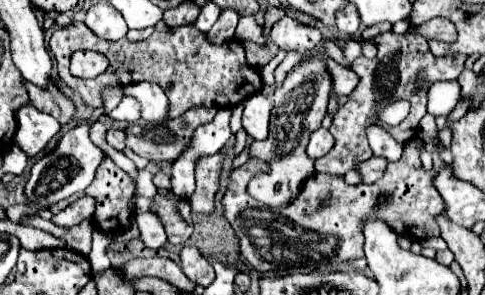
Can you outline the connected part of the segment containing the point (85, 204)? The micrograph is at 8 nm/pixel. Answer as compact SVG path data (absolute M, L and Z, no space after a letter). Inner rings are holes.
M81 197L75 203L71 203L67 209L63 209L61 213L53 215L53 223L61 225L61 227L73 227L77 223L81 223L83 219L91 217L95 211L95 199L91 197Z

